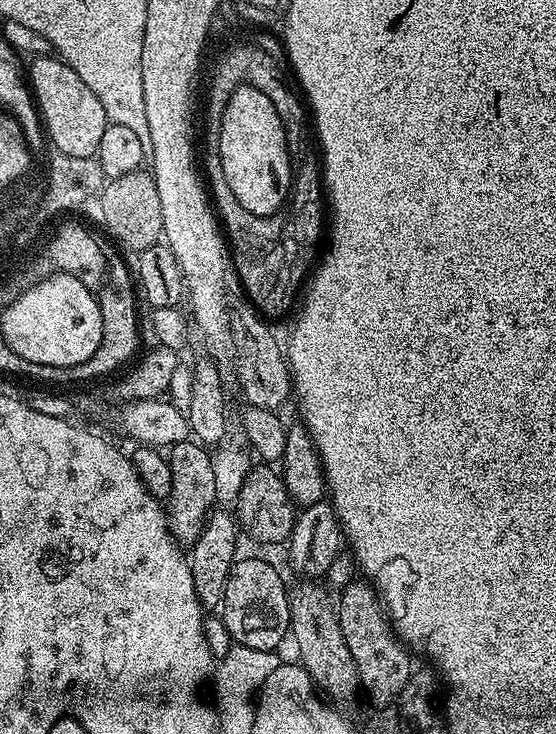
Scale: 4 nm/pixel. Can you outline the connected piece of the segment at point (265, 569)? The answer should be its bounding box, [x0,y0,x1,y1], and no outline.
[222,556,292,651]

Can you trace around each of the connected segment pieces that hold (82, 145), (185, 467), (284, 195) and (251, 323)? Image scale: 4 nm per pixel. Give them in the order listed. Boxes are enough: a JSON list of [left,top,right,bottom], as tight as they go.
[[30,55,109,158],[166,438,218,546],[220,82,292,216],[232,306,290,412]]

